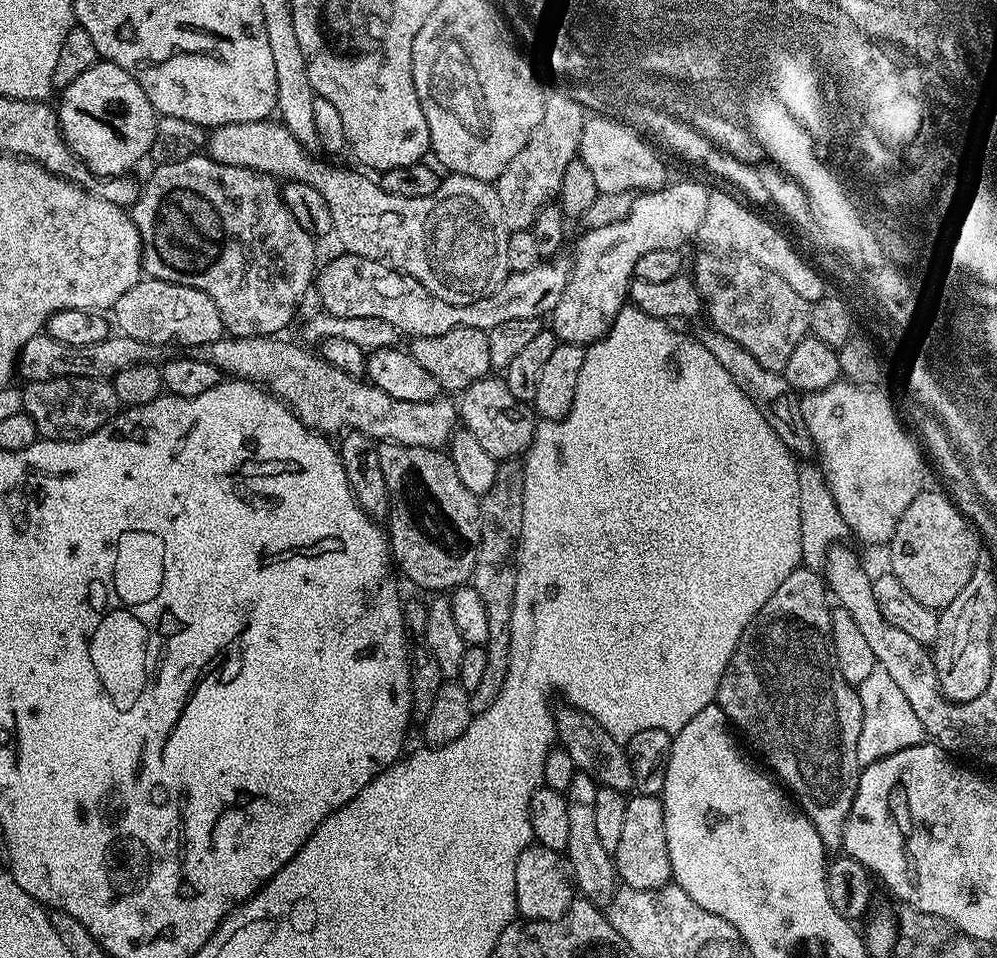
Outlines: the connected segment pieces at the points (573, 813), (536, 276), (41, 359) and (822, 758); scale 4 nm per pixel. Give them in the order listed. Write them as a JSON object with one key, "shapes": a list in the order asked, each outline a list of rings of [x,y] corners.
{"shapes":[[[[577,772],[576,777],[570,782],[566,793],[568,798],[566,814],[570,817],[570,842],[566,853],[566,863],[579,895],[597,906],[604,906],[614,895],[618,877],[613,853],[606,851],[598,838],[598,817],[594,814],[597,787],[585,772]]],[[[340,254],[337,260],[321,267],[315,281],[315,291],[320,291],[319,306],[325,313],[338,318],[382,318],[390,322],[400,334],[414,336],[437,336],[455,328],[483,328],[502,326],[502,322],[518,322],[518,318],[540,320],[558,306],[566,290],[570,264],[566,259],[548,258],[531,270],[509,272],[506,282],[498,286],[494,294],[469,304],[442,302],[422,282],[405,276],[403,272],[379,264],[376,260],[363,260],[361,256]]],[[[41,334],[30,338],[30,342],[22,346],[18,372],[19,375],[24,375],[23,379],[28,382],[50,380],[53,376],[85,376],[95,380],[108,380],[130,366],[159,361],[160,352],[161,349],[155,344],[138,342],[138,338],[119,334],[109,335],[108,339],[94,342],[90,346],[70,346],[50,339],[47,334]]],[[[801,566],[770,594],[770,602],[758,610],[742,634],[722,674],[715,703],[724,711],[729,725],[764,755],[767,767],[791,793],[800,811],[808,815],[814,830],[818,830],[825,849],[832,850],[843,845],[844,823],[852,809],[856,781],[862,771],[858,760],[862,704],[857,689],[847,684],[836,669],[832,654],[832,608],[825,588],[823,579],[813,569]]]]}

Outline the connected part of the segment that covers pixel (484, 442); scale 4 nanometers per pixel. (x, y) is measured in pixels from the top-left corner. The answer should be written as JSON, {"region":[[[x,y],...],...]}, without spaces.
{"region":[[[495,375],[483,376],[478,382],[465,388],[458,396],[458,420],[463,431],[474,434],[479,444],[497,462],[512,462],[523,457],[532,444],[538,423],[533,409],[525,401],[510,394],[510,386]]]}

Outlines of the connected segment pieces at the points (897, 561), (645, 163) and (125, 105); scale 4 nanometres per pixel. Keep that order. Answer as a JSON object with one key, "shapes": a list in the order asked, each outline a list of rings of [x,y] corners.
{"shapes":[[[[921,492],[906,506],[906,514],[898,522],[891,540],[886,545],[890,572],[897,576],[907,593],[930,609],[943,610],[958,594],[962,586],[970,582],[977,568],[970,568],[970,554],[964,556],[964,528],[958,526],[958,550],[954,544],[954,520],[958,520],[961,509],[952,505],[940,492]]],[[[608,116],[585,119],[578,159],[586,162],[600,192],[611,194],[630,191],[639,194],[658,191],[669,179],[661,153],[632,124],[631,126],[620,120],[611,120]]],[[[97,59],[96,64],[90,66],[90,70],[78,74],[74,82],[63,88],[61,96],[64,97],[58,103],[58,115],[64,140],[97,178],[131,173],[131,168],[143,156],[147,157],[151,153],[158,114],[153,110],[150,98],[146,98],[142,86],[138,86],[135,78],[126,74],[122,66],[109,60]]]]}

